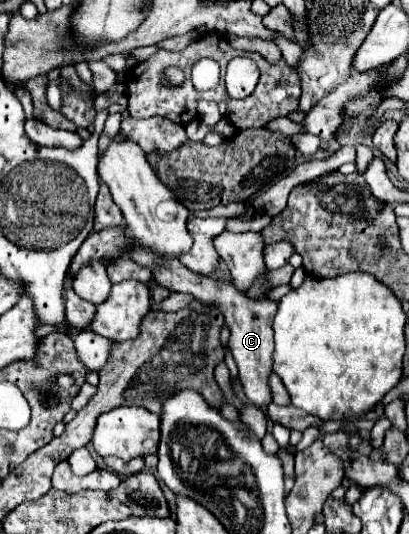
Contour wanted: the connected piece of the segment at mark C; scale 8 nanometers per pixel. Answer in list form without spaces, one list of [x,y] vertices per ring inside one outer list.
[[[131,239],[125,255],[135,261],[141,267],[151,269],[153,279],[163,285],[165,289],[169,289],[171,293],[189,293],[205,303],[213,303],[221,309],[221,313],[225,315],[225,323],[231,329],[231,337],[229,337],[229,349],[233,353],[233,359],[239,367],[239,383],[243,385],[243,393],[245,397],[257,405],[257,407],[267,407],[271,403],[271,389],[267,383],[267,377],[271,373],[271,365],[273,365],[273,317],[277,311],[277,303],[269,301],[269,299],[247,299],[231,281],[219,281],[219,279],[211,279],[211,277],[203,277],[197,275],[193,271],[189,271],[185,265],[181,265],[177,259],[163,259],[157,253],[153,253],[149,247],[143,247],[137,239]]]

